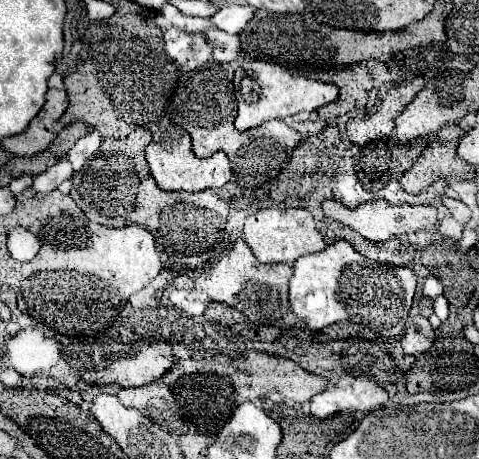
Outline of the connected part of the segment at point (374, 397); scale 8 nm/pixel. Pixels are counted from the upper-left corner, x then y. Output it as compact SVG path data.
M343 376L335 386L329 386L311 400L311 414L321 420L345 410L367 414L383 408L387 400L389 392L375 382Z

